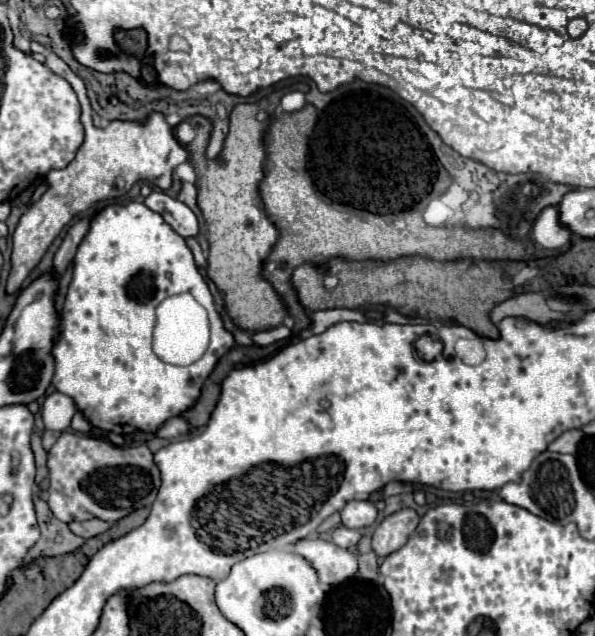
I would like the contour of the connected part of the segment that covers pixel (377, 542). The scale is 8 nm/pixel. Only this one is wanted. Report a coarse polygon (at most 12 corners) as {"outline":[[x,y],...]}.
{"outline":[[412,508],[384,518],[372,550],[384,558],[400,550],[420,518]]}

